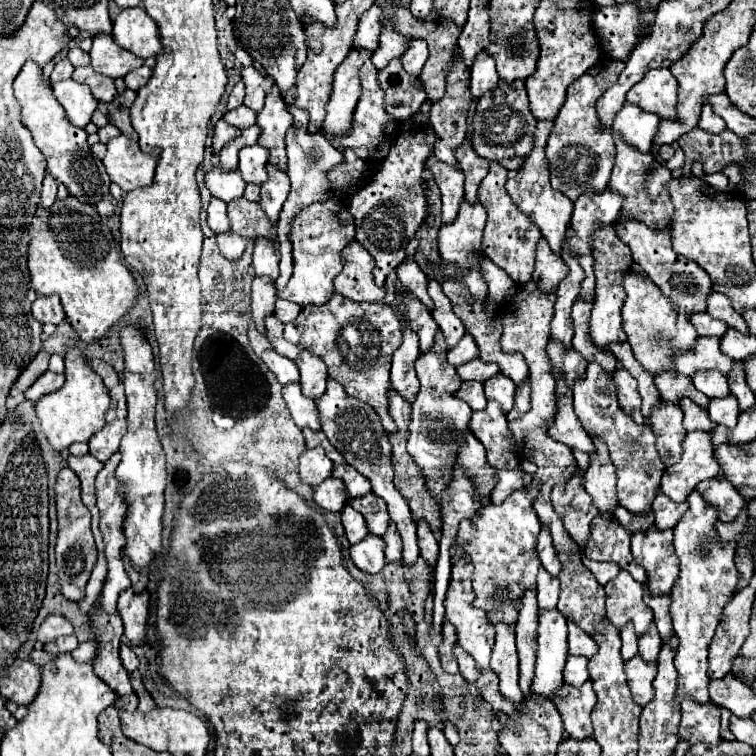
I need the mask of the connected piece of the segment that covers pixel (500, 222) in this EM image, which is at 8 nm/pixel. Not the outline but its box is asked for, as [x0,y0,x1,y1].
[479,164,541,284]

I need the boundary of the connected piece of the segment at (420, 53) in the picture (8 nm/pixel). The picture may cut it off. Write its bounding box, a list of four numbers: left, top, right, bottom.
[401,38,429,76]

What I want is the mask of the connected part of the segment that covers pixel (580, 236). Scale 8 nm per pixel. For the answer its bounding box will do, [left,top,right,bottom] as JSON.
[569,192,621,300]

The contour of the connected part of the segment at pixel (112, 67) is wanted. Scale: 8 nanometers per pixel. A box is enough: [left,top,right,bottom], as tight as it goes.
[89,34,143,78]

